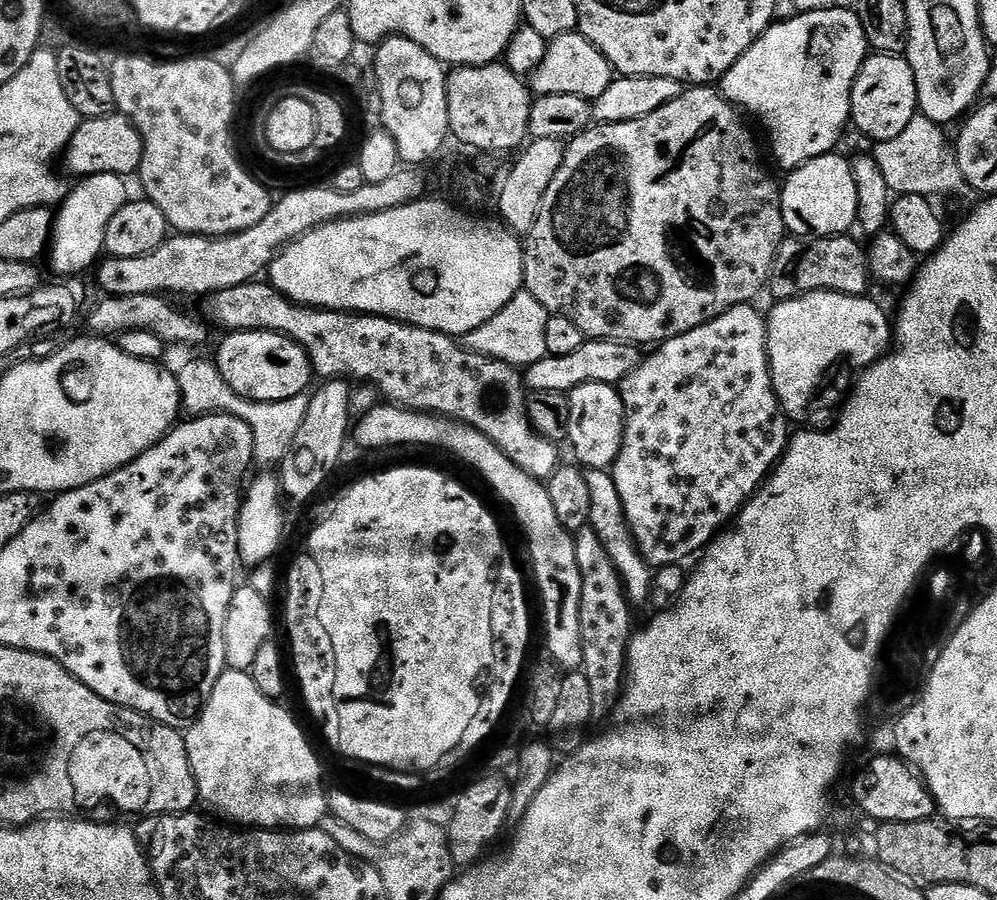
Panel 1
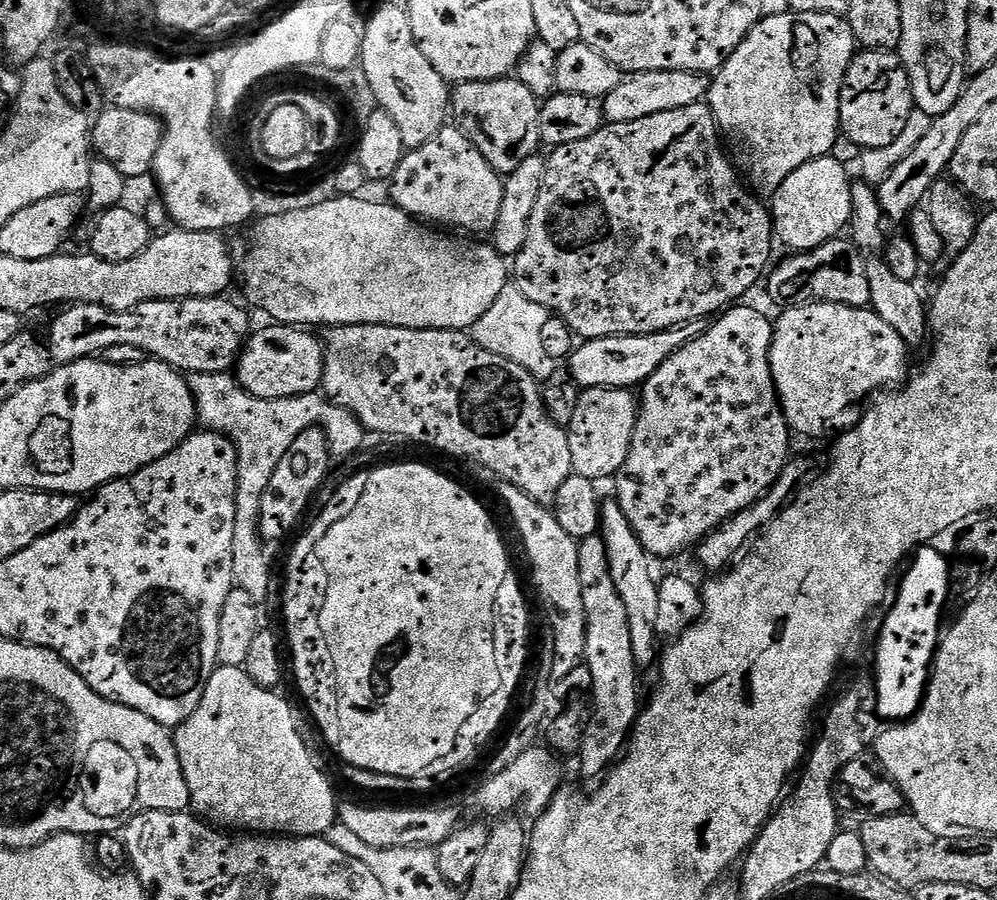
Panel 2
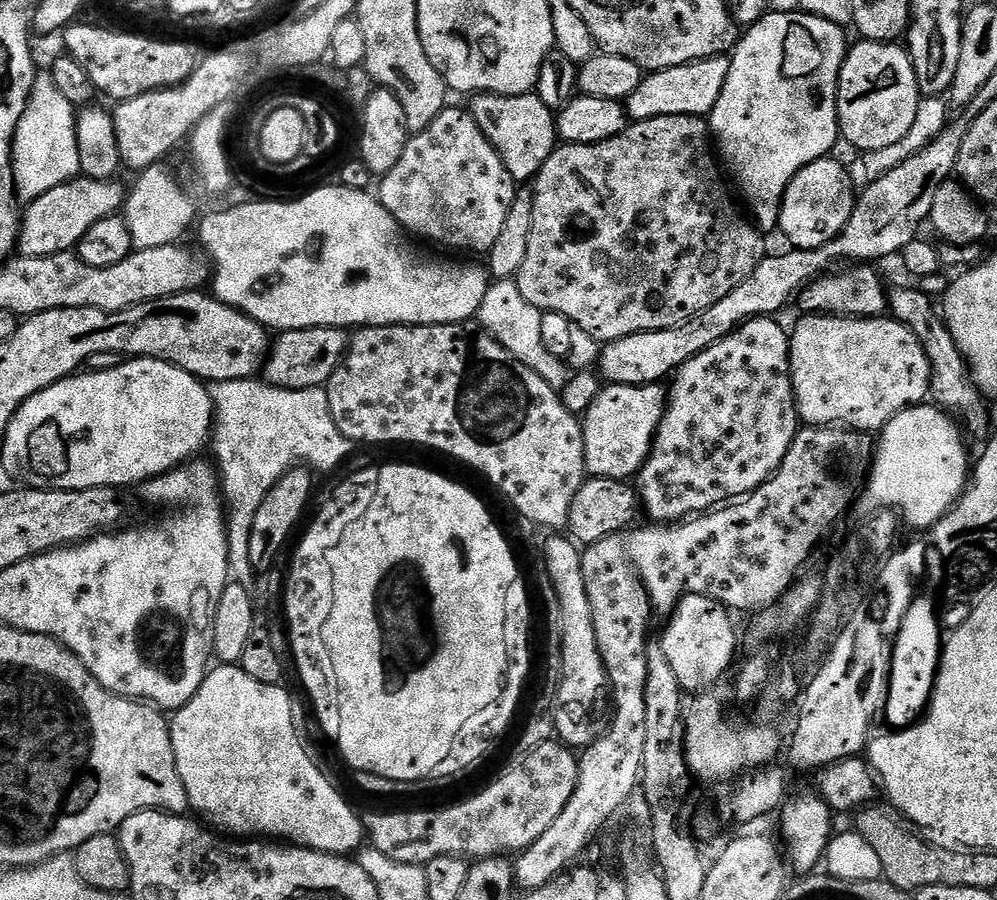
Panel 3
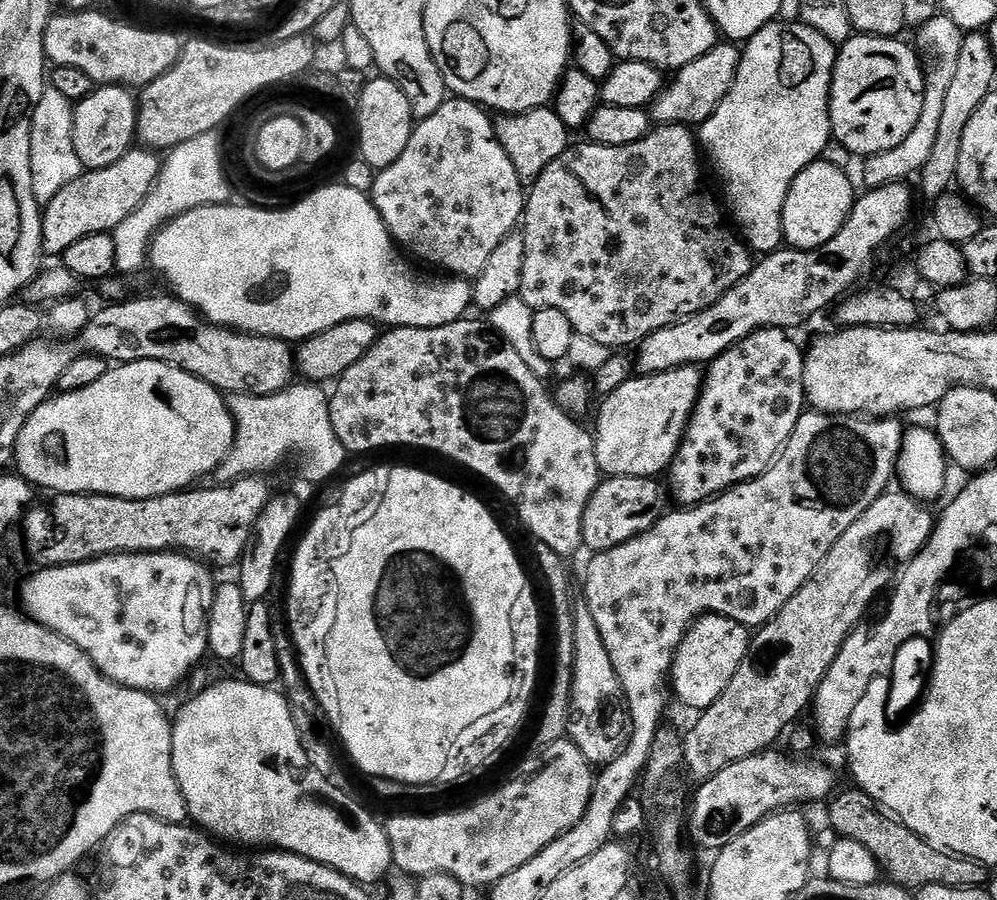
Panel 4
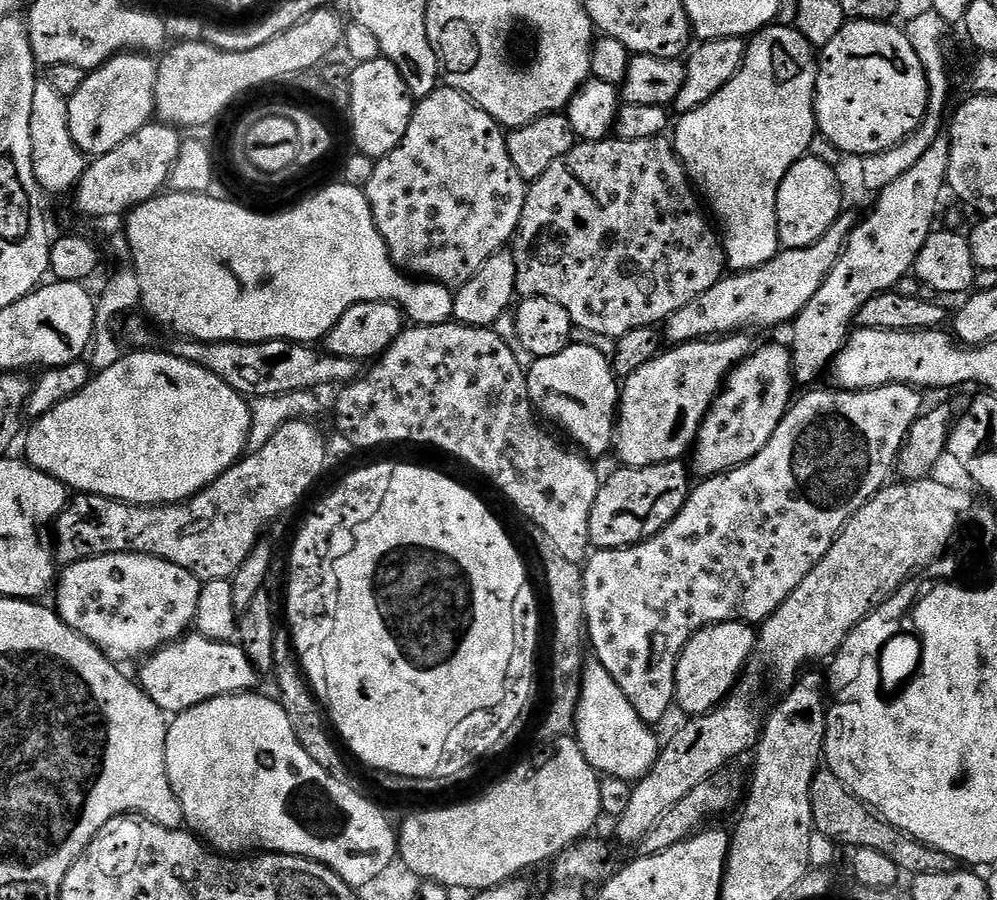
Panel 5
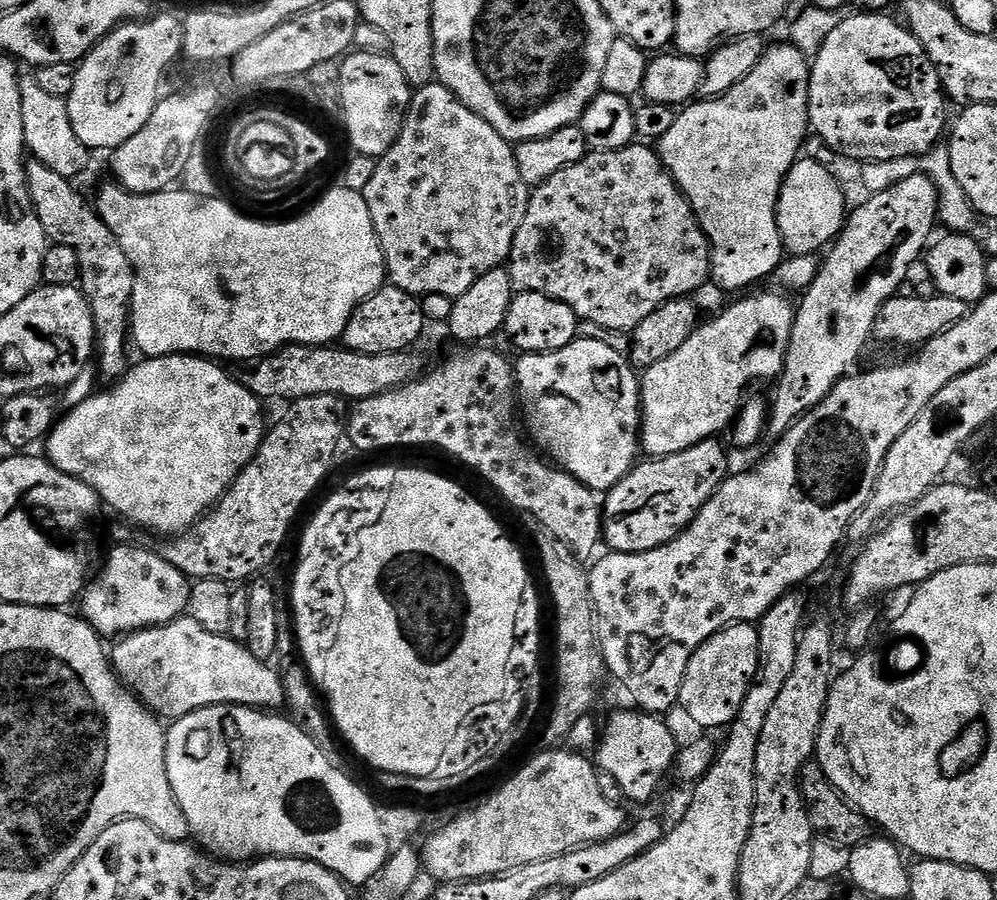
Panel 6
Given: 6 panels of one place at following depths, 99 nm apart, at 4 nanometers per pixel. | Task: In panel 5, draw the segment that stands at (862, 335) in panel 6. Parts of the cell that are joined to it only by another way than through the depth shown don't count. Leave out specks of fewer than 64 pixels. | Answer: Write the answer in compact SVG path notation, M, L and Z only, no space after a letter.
M942 134L936 139L934 146L930 146L930 150L926 150L926 154L922 154L922 158L918 158L918 162L914 162L914 166L910 166L910 170L906 170L906 174L902 174L902 178L894 178L894 182L890 186L886 186L879 192L875 197L876 205L873 206L872 213L865 220L863 217L857 223L856 229L848 235L847 245L840 253L834 270L828 275L826 282L822 282L818 294L814 294L814 298L810 298L808 305L796 315L795 320L791 321L792 374L797 385L815 385L812 383L823 372L825 375L829 371L836 355L844 349L844 343L848 341L848 337L853 331L856 315L862 310L862 306L866 306L866 302L870 302L870 298L874 298L882 292L893 291L899 285L896 283L907 272L909 275L915 269L918 254L922 250L926 238L934 231L935 224L932 223L935 222L936 211L940 208L940 195L946 192L949 166L950 140L947 135Z

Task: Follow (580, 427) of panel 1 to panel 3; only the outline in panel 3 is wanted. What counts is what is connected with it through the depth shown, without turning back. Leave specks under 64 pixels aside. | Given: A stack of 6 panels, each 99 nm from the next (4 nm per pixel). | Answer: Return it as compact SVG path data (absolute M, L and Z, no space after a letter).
M663 383L658 384L608 384L594 398L594 406L582 417L584 429L584 467L587 475L601 480L631 481L646 458L652 453L652 439L656 437L668 407L669 393Z

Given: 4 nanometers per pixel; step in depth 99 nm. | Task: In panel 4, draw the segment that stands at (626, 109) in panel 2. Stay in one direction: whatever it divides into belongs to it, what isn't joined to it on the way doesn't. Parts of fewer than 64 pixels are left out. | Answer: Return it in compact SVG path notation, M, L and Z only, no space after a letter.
M718 42L706 54L685 68L679 69L676 76L667 81L650 105L650 116L657 125L682 124L699 126L708 115L726 98L740 65L741 49L732 42Z

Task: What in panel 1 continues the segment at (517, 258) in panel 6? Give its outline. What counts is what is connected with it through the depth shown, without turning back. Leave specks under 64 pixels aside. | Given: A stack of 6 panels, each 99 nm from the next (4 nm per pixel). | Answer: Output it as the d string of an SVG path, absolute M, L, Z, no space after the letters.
M692 86L674 102L654 110L654 114L646 114L646 118L617 124L596 124L567 141L562 166L558 166L558 174L554 174L554 182L550 182L546 198L542 198L542 210L534 226L526 233L523 291L533 295L549 314L570 318L570 322L574 322L574 326L578 326L588 340L617 340L637 346L659 346L670 338L678 338L718 318L734 306L755 301L755 296L763 288L765 291L769 283L772 263L786 239L786 229L780 205L781 185L778 180L776 184L775 178L764 169L760 148L743 119L745 117L736 105L725 100L715 87Z

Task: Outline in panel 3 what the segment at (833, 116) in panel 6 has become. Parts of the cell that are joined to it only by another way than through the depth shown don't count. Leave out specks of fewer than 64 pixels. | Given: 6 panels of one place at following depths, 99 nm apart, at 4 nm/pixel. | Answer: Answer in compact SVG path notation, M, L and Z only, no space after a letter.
M866 39L859 43L849 47L848 57L840 71L836 117L843 143L853 144L860 152L873 152L894 146L898 138L903 138L910 131L922 93L916 81L913 57L903 47L900 49L899 43L879 44L876 40Z

